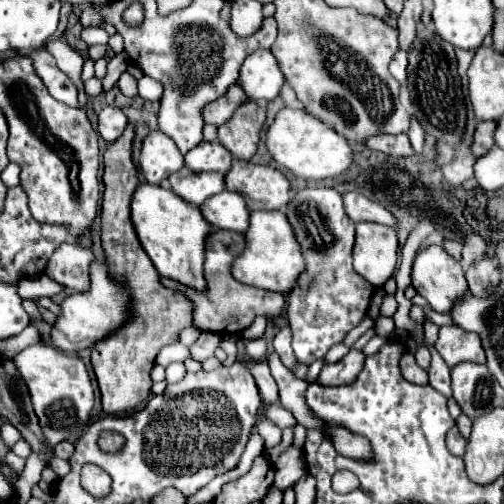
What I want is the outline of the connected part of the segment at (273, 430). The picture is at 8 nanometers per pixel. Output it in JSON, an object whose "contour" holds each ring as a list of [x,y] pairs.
{"contour":[[[260,417],[258,433],[260,433],[262,439],[264,439],[264,447],[274,447],[274,445],[278,445],[280,439],[282,439],[282,431],[280,431],[276,425],[272,425],[270,421],[266,421],[264,417]]]}

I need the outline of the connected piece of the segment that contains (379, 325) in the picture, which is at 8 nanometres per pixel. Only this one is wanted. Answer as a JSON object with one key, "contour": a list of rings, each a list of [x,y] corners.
{"contour":[[[380,315],[380,317],[376,319],[376,335],[378,335],[378,337],[390,337],[392,331],[394,331],[394,321]]]}

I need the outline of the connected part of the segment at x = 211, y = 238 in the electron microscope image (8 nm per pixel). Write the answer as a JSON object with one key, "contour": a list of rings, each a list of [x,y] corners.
{"contour":[[[210,231],[206,237],[206,261],[204,261],[204,279],[206,289],[198,291],[194,289],[194,315],[193,325],[200,331],[212,331],[212,333],[240,333],[254,321],[256,315],[262,317],[278,317],[286,299],[278,291],[266,291],[258,287],[248,287],[240,281],[236,281],[230,275],[230,265],[238,253],[242,253],[242,233],[230,233],[230,231]]]}

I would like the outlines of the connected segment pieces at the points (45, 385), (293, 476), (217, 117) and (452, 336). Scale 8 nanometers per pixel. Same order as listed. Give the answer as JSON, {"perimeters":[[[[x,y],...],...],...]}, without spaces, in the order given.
{"perimeters":[[[[36,343],[18,353],[12,361],[28,387],[34,413],[44,433],[44,447],[54,449],[60,441],[80,435],[88,425],[94,407],[94,389],[82,359],[78,355],[62,353],[48,343]]],[[[288,447],[278,461],[274,463],[276,467],[276,477],[274,477],[274,487],[284,491],[288,485],[292,485],[294,481],[298,481],[302,477],[302,473],[306,473],[306,465],[302,459],[302,451],[296,447]]],[[[230,85],[228,91],[226,91],[222,97],[218,97],[216,101],[208,103],[208,105],[202,109],[202,119],[204,119],[204,123],[216,125],[216,127],[222,125],[222,123],[226,123],[226,121],[232,117],[234,109],[236,109],[244,99],[246,99],[246,95],[242,93],[242,87],[240,87],[240,85]]],[[[440,327],[436,349],[448,367],[464,361],[486,363],[486,353],[476,333],[468,333],[460,327]]]]}

